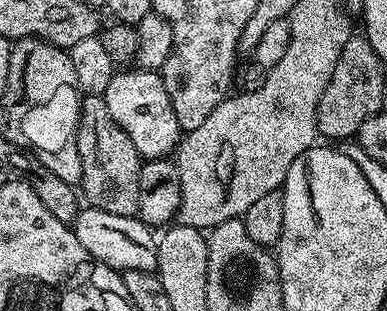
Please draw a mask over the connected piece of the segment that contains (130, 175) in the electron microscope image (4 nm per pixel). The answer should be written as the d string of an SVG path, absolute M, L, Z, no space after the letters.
M102 94L82 95L75 147L81 156L81 194L86 205L95 206L101 212L109 212L113 216L136 217L141 200L141 168L144 159L139 157L137 144L129 140L125 128L113 120L109 104L105 104Z

